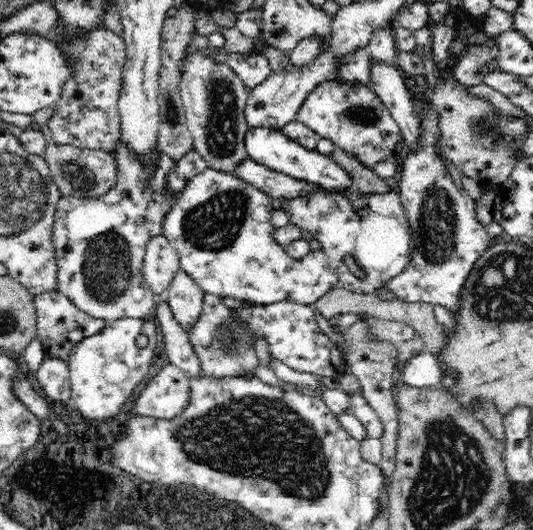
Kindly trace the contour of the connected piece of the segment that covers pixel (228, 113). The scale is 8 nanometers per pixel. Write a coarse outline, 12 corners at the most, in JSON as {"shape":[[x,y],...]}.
{"shape":[[194,31],[179,88],[193,148],[249,157],[250,89]]}

